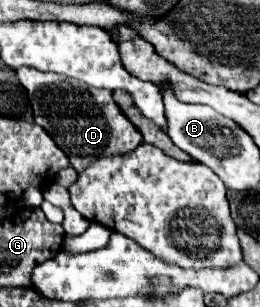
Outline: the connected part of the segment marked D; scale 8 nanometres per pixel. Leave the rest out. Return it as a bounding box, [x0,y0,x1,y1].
[16,66,142,174]

